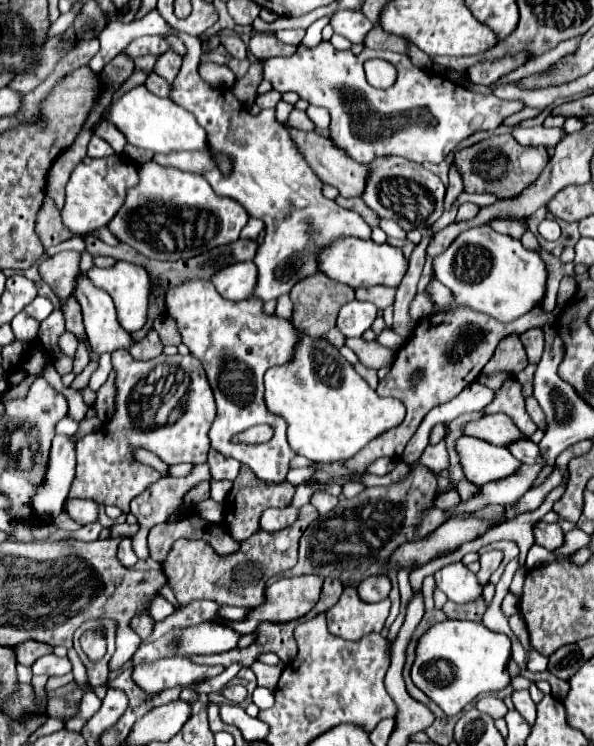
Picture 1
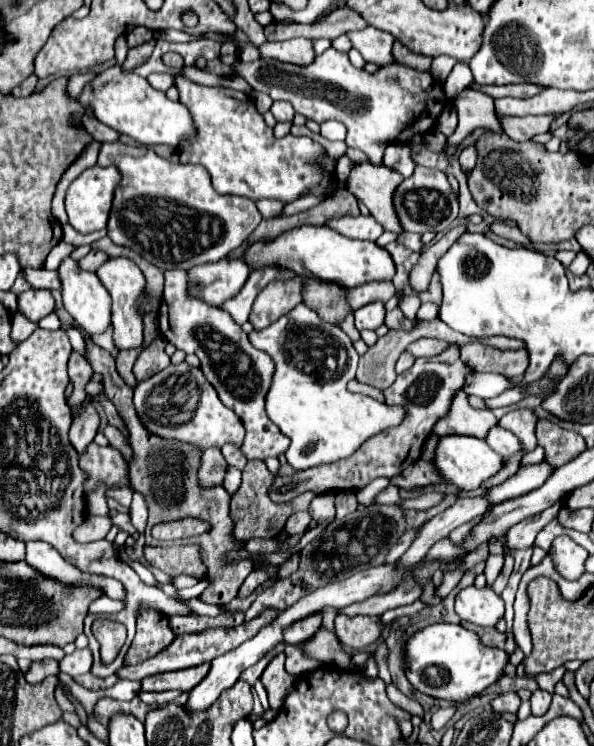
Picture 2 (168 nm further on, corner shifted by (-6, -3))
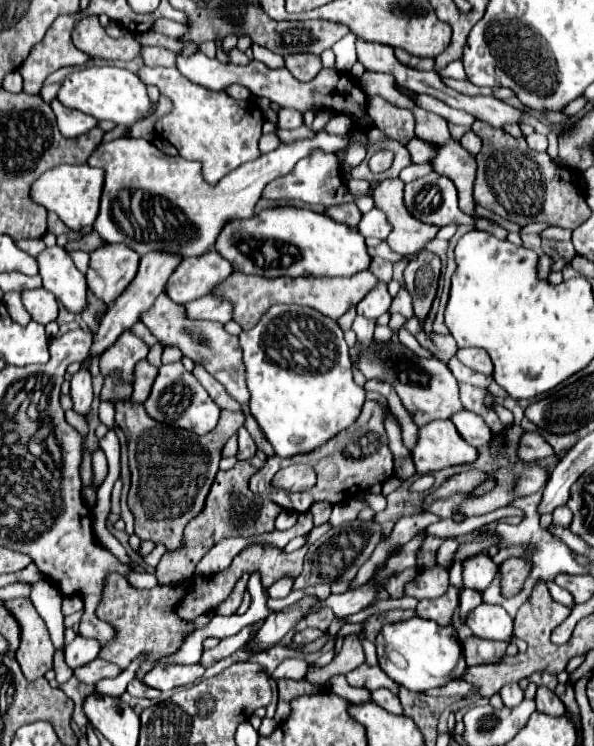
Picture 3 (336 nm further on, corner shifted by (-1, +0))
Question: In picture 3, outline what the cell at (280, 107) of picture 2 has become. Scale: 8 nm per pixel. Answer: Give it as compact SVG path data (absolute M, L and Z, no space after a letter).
M281 107L277 111L277 129L297 129L303 125L303 115L295 109Z

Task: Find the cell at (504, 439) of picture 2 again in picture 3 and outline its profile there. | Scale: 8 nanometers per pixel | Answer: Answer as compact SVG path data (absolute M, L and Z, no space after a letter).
M461 411L461 413L455 413L453 417L453 423L457 427L457 431L461 433L461 437L473 445L473 447L483 447L491 441L493 437L493 431L489 429L489 425L483 421L481 415L477 413L471 413L471 411Z

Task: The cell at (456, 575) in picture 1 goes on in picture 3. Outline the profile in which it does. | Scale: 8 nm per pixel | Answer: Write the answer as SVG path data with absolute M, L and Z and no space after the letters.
M485 601L467 613L465 623L473 631L473 635L481 639L509 643L513 633L513 619L507 615L507 611L501 605L491 605Z

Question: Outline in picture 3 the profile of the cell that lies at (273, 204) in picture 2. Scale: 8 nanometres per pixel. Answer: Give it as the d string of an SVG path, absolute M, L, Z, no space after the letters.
M313 149L313 153L309 153L309 157L303 157L301 161L297 161L297 165L293 167L291 173L271 181L263 191L263 199L269 199L269 201L299 199L307 205L327 207L327 205L335 205L335 203L343 203L343 201L353 201L353 195L347 191L347 187L341 179L337 155L335 153L321 153L321 151Z

